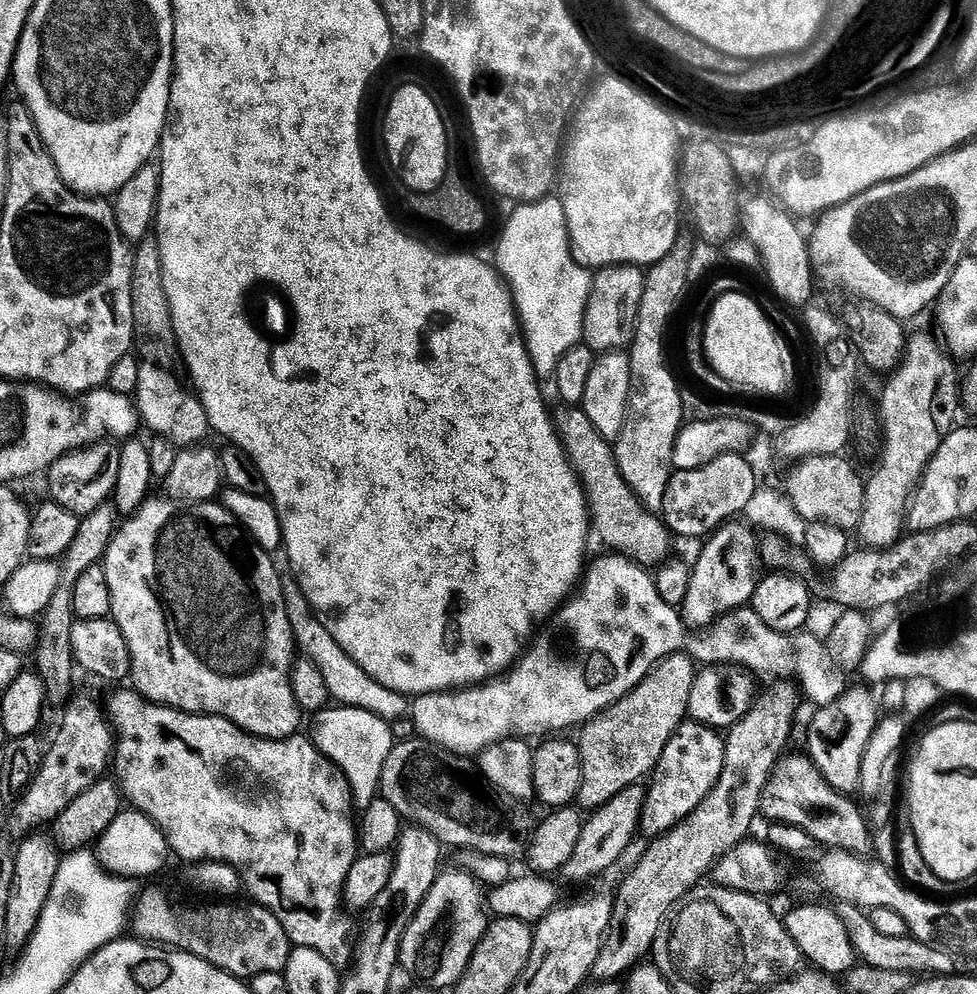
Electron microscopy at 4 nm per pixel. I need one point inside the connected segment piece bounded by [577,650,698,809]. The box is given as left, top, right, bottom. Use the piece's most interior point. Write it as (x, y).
(620, 746)

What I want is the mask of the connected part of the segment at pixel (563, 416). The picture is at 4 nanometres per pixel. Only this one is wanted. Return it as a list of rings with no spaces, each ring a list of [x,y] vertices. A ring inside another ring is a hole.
[[[568,406],[563,410],[565,412],[555,413],[554,416],[556,431],[576,475],[580,477],[580,483],[584,486],[595,535],[596,532],[600,535],[601,542],[608,547],[605,549],[630,558],[635,551],[643,547],[641,544],[644,539],[643,533],[639,531],[640,515],[634,493],[623,479],[611,453],[607,453],[598,440],[598,433],[584,413],[583,407]]]

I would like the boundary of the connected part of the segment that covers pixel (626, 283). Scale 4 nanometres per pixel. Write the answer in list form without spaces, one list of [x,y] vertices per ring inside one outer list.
[[[613,266],[597,271],[592,282],[591,300],[584,318],[584,331],[591,334],[593,353],[610,354],[610,346],[617,350],[631,345],[636,335],[636,319],[644,293],[645,273],[636,266]]]

